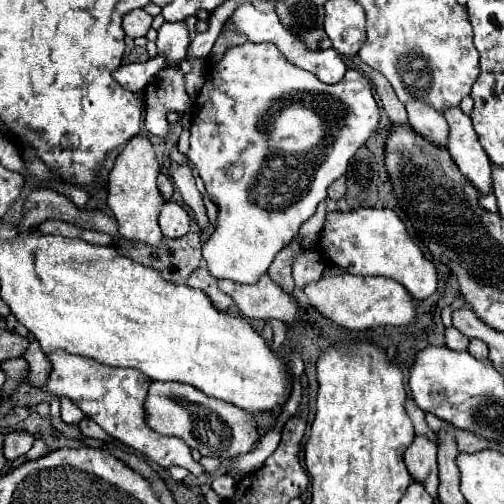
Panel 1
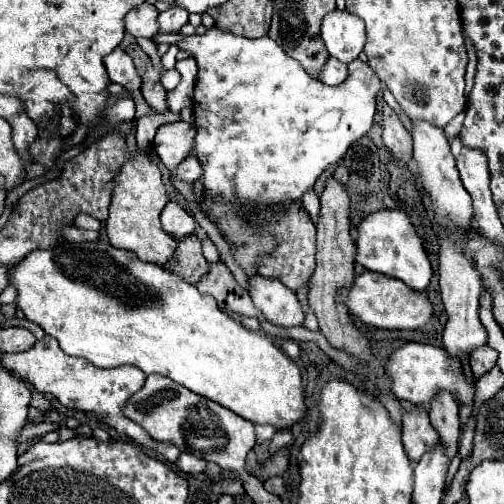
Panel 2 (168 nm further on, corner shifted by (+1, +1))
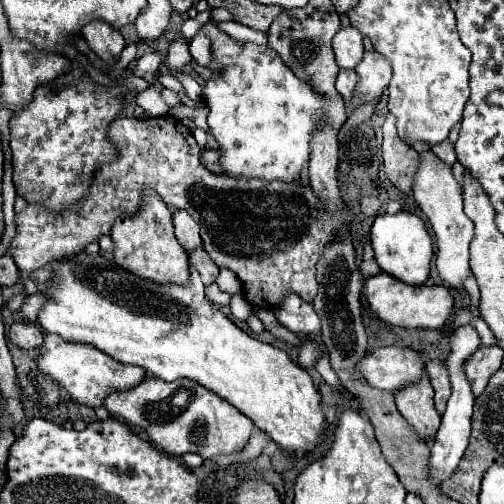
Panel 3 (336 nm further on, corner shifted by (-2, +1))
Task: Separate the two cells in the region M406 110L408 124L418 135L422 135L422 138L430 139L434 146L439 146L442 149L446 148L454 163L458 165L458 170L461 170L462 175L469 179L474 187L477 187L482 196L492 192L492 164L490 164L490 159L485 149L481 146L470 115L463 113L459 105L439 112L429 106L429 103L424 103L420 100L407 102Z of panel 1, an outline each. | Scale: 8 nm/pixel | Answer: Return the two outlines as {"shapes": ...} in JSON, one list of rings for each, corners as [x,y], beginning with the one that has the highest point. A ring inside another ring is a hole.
{"shapes":[[[[412,100],[406,103],[408,124],[422,138],[430,139],[434,146],[448,147],[449,127],[442,112],[434,110],[429,103]]],[[[459,105],[449,107],[442,114],[449,127],[446,149],[458,165],[458,170],[477,187],[482,196],[491,193],[492,164],[481,146],[470,115],[463,113]]]]}

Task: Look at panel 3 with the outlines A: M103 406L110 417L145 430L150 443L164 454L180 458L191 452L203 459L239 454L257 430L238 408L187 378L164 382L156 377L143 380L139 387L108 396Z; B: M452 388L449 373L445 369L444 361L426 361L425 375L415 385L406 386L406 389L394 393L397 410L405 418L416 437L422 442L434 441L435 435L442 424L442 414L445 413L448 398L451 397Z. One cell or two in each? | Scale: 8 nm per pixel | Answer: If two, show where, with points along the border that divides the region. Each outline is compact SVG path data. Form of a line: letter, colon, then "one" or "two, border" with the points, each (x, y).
A: one
B: two, border (425, 375), (433, 390), (433, 405), (441, 415)

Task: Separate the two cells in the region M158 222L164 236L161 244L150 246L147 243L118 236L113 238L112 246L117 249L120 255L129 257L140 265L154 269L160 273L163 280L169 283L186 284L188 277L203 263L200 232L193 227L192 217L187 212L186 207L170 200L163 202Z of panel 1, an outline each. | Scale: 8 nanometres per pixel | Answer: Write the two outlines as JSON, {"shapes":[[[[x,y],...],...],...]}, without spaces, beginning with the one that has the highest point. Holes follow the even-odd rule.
{"shapes":[[[[173,201],[163,202],[158,216],[158,222],[164,237],[177,239],[194,229],[191,215],[186,207]]],[[[195,228],[177,239],[164,237],[161,244],[157,246],[150,246],[147,243],[126,239],[123,236],[114,237],[112,246],[117,249],[120,255],[129,257],[129,259],[136,261],[140,265],[154,269],[160,273],[163,280],[169,283],[186,284],[188,277],[203,263],[200,232]]]]}

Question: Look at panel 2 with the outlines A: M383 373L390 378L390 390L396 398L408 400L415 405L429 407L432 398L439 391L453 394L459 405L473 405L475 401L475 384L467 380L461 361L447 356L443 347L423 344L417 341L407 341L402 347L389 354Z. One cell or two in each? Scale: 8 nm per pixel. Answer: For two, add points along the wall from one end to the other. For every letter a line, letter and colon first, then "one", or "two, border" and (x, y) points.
A: one

